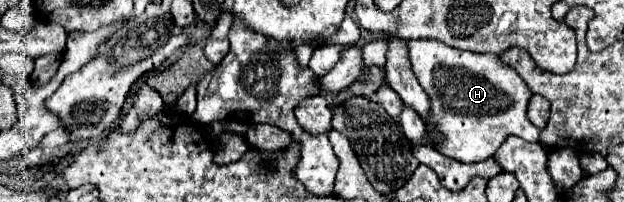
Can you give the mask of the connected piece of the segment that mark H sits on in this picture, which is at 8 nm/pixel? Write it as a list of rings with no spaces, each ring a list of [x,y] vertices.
[[[409,40],[409,60],[419,84],[429,96],[429,120],[441,136],[441,142],[431,140],[431,144],[441,154],[471,164],[491,158],[511,134],[527,142],[539,142],[541,130],[527,118],[533,92],[499,54],[463,52],[437,40]]]

